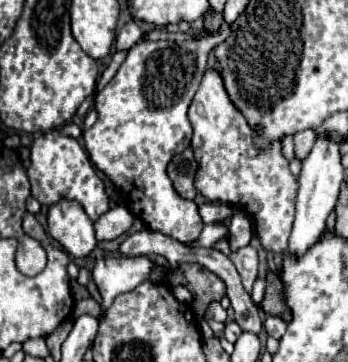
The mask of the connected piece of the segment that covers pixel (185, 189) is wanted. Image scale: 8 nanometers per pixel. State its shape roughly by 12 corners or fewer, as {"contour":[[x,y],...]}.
{"contour":[[191,148],[167,166],[175,190],[195,200],[197,164]]}

